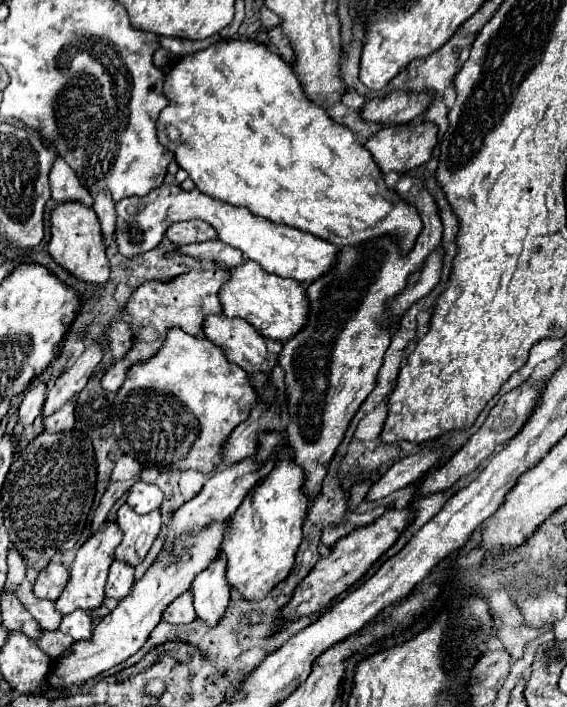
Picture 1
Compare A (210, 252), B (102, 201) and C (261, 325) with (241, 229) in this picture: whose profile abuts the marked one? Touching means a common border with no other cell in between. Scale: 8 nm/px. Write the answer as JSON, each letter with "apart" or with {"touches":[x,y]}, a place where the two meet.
{"A":{"touches":[232,247]},"B":{"touches":[116,218]},"C":{"touches":[271,272]}}

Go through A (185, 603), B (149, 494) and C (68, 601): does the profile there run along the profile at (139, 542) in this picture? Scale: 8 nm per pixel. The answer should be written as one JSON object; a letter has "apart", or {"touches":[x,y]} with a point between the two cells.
{"A":"apart","B":{"touches":[140,513]},"C":{"touches":[120,538]}}

